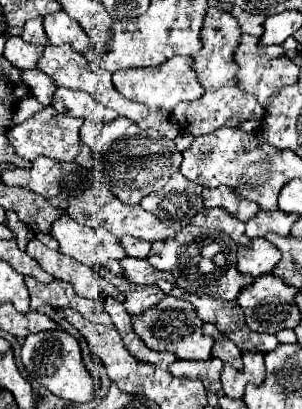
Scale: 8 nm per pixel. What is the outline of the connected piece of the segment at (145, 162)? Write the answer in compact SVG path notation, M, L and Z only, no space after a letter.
M116 118L108 124L84 122L80 128L80 140L90 146L94 158L104 164L106 172L96 172L98 182L124 204L138 204L144 196L162 190L182 162L182 154L176 152L172 140L160 136L158 130L152 128L140 130L128 118Z

